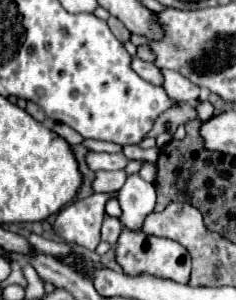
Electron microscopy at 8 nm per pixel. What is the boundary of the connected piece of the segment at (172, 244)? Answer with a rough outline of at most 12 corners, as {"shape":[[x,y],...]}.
{"shape":[[123,228],[125,274],[189,282],[189,252],[175,240]]}

